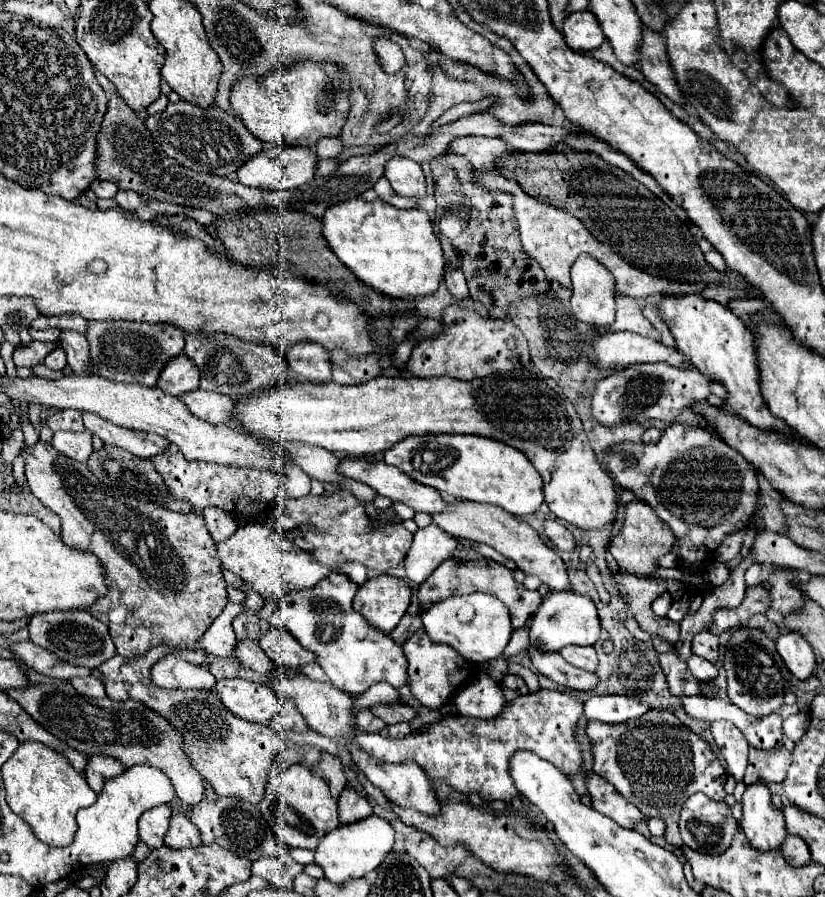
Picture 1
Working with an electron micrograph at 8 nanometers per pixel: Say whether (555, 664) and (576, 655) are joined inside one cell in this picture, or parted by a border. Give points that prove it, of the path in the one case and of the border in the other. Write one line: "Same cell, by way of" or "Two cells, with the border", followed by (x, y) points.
Two cells, with the border (560, 651), (564, 660), (572, 664), (572, 666), (587, 670), (588, 672), (595, 672)

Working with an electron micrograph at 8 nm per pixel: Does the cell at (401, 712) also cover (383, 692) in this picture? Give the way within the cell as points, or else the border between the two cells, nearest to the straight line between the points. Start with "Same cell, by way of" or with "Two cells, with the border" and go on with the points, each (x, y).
Two cells, with the border (368, 709), (370, 706), (373, 706), (377, 703), (388, 703), (391, 701), (402, 700)

